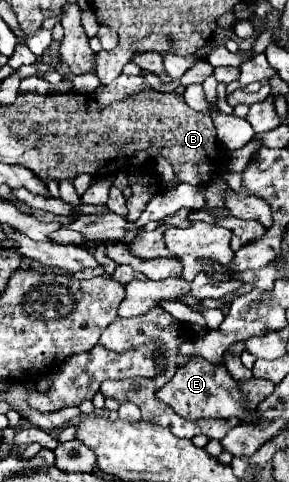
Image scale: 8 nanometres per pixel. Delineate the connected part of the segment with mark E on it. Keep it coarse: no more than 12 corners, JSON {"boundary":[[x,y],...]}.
{"boundary":[[193,360],[157,396],[185,420],[249,422],[225,366]]}

